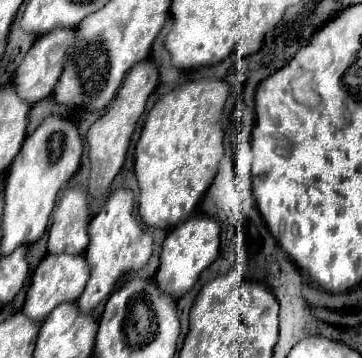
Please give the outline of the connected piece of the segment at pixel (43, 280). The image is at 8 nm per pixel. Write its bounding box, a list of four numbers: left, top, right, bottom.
[23,254,91,322]

